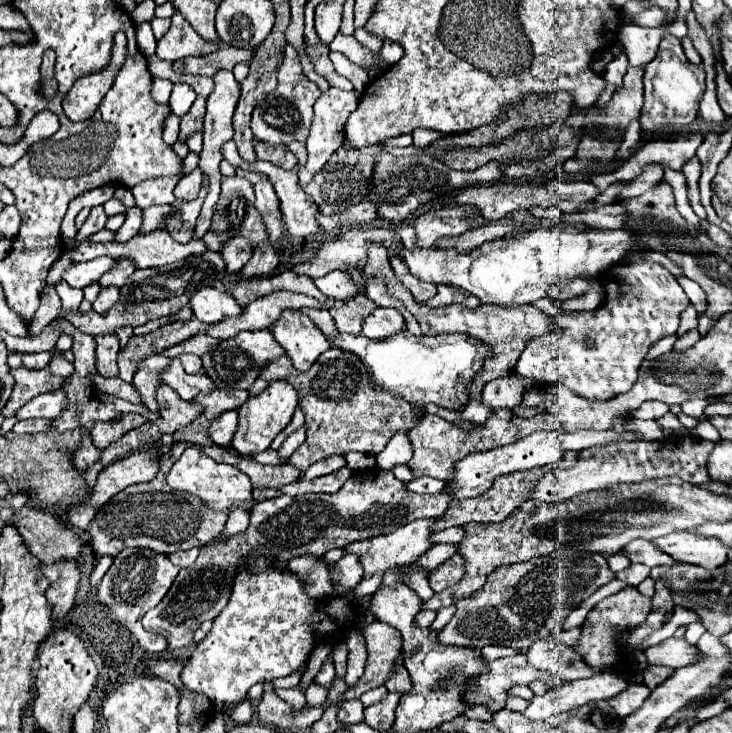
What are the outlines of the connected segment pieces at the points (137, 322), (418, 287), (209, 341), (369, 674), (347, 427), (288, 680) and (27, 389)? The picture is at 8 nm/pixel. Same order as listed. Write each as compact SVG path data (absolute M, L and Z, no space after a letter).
M203 252L203 254L195 254L191 258L187 258L187 262L175 262L171 266L155 266L155 268L147 268L147 270L135 270L131 274L131 278L127 278L127 282L119 288L121 298L119 302L109 308L105 314L97 314L95 310L89 312L81 312L77 310L65 310L61 306L61 298L57 296L57 292L53 290L51 284L45 284L41 290L41 304L33 316L31 322L31 330L29 336L39 334L49 322L53 322L55 318L63 318L67 322L71 322L75 328L79 328L85 334L105 334L105 332L115 332L119 326L141 326L147 320L155 320L161 316L173 316L177 314L177 310L181 306L187 304L187 298L191 294L191 290L199 290L203 286L209 286L211 280L211 270L213 270L213 282L217 276L223 276L225 270L225 262L219 258L217 252Z
M395 254L389 256L389 264L391 264L393 274L397 276L397 280L413 294L413 298L415 298L417 302L423 304L423 302L427 302L431 296L435 296L435 286L429 284L429 282L423 282L423 280L415 278L415 276L407 270L407 266L403 266L403 262L401 262Z
M197 334L193 338L187 338L187 340L171 346L167 350L163 350L161 354L167 356L167 358L175 358L179 354L197 354L197 356L201 356L203 352L211 350L211 346L215 346L215 342L217 340L211 338L211 336L207 336L207 334Z
M373 622L371 626L367 626L363 630L363 636L367 640L367 664L358 683L348 687L343 694L346 700L359 699L368 690L384 685L403 642L399 630L383 622Z
M329 348L323 352L309 372L295 372L291 360L283 354L275 360L269 360L261 368L255 384L249 388L249 394L261 394L273 380L287 380L299 392L299 404L305 410L307 440L291 456L291 464L301 470L301 474L315 462L331 454L347 454L351 450L363 454L379 454L393 432L411 430L413 424L419 424L413 416L413 406L401 396L393 396L381 390L371 382L367 370L359 366L359 360L353 354L343 354L343 350Z
M305 662L305 664L303 664L303 668L301 668L301 670L297 670L295 674L289 674L289 676L285 676L285 678L275 680L275 682L273 682L273 686L275 686L275 688L293 688L293 686L297 686L297 684L301 682L301 676L303 676L305 668L307 668L307 662Z
M11 368L11 376L15 378L15 384L13 384L13 392L11 392L9 402L1 410L1 416L13 416L31 398L35 398L43 392L53 392L63 382L63 378L53 376L47 368L43 368L43 370Z

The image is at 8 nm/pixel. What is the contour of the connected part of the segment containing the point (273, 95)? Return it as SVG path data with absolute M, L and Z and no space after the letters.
M287 46L283 50L283 64L277 70L275 92L269 92L253 110L253 122L251 122L253 136L269 144L287 144L293 140L305 142L313 120L313 104L317 102L319 96L321 90L303 76L297 52L291 46Z

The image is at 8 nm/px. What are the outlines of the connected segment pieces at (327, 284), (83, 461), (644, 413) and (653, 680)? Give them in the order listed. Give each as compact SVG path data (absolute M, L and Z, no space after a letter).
M333 270L321 278L315 280L315 286L319 288L319 292L327 298L349 298L353 294L353 286L347 280L347 274L341 270Z
M83 434L81 446L71 454L71 462L73 462L73 466L79 466L79 470L85 470L87 466L91 466L93 462L99 460L99 454L101 454L101 450L93 446L89 434Z
M645 402L637 410L631 410L631 416L641 418L641 420L657 420L665 416L667 412L669 412L669 406L663 402Z
M649 666L647 670L643 670L643 682L645 682L645 686L649 686L651 690L653 688L657 688L661 682L665 682L665 678L669 678L671 674L673 674L675 670L671 670L671 668L667 668L667 666Z

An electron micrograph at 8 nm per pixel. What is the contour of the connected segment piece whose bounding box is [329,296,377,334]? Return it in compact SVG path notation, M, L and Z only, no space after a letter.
M355 296L351 300L347 300L343 306L339 308L331 308L329 314L333 316L335 328L339 332L347 332L347 334L359 334L361 332L361 322L367 314L371 314L371 310L375 310L377 306L365 298L365 296Z

